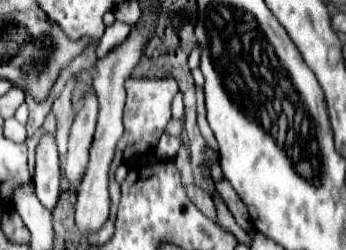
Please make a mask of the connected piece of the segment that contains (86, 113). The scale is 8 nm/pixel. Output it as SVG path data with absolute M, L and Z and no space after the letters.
M92 90L84 94L84 104L76 114L72 124L70 140L68 140L68 154L64 164L64 180L72 190L78 188L86 166L88 166L88 150L92 146L94 128L96 128L96 114L98 114L98 100Z

